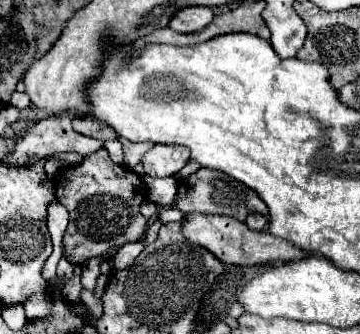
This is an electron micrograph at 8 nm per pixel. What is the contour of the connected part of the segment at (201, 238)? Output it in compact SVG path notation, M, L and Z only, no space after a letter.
M187 213L181 223L183 223L181 233L185 235L185 239L209 249L221 263L257 265L257 263L267 263L267 261L293 261L293 259L301 259L301 257L309 255L285 239L273 237L265 231L251 231L245 223L241 223L233 217L227 217L227 215Z

